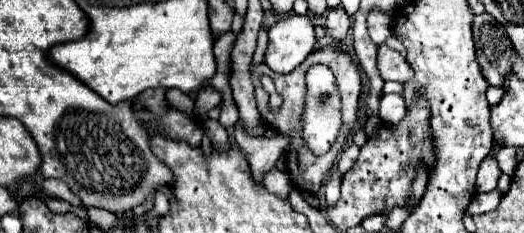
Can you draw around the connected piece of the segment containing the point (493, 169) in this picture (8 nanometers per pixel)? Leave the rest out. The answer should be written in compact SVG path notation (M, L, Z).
M494 142L492 146L492 152L482 160L482 166L478 170L478 178L476 178L476 186L478 186L478 192L490 192L496 188L498 184L498 178L502 176L502 170L494 158L494 152L500 150L502 146L498 146L498 142Z

